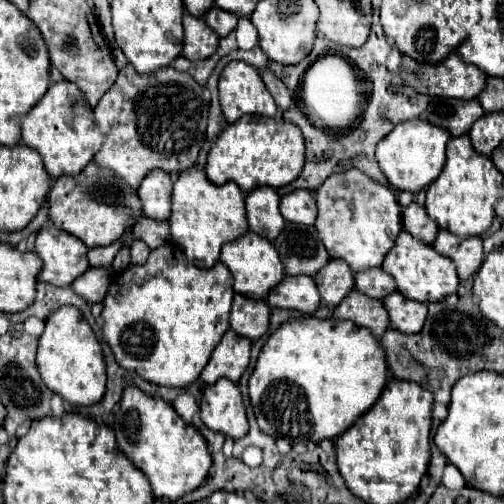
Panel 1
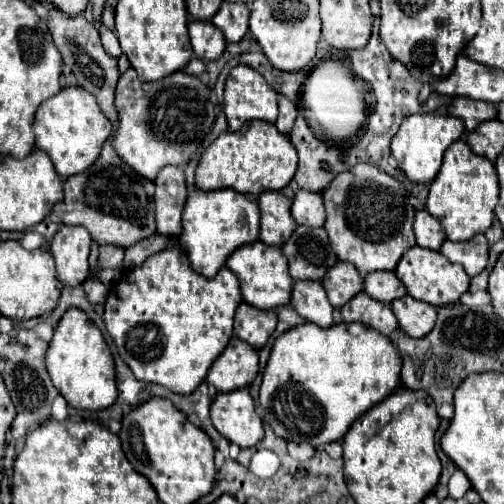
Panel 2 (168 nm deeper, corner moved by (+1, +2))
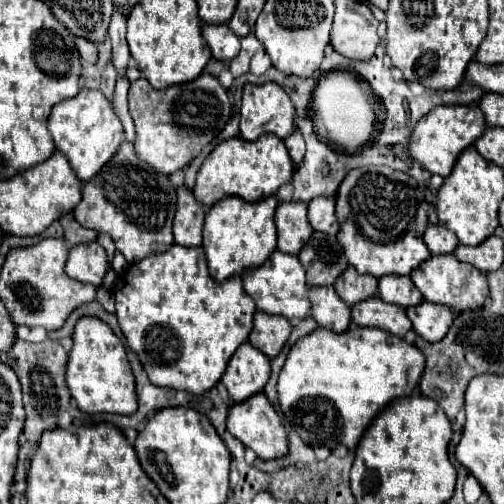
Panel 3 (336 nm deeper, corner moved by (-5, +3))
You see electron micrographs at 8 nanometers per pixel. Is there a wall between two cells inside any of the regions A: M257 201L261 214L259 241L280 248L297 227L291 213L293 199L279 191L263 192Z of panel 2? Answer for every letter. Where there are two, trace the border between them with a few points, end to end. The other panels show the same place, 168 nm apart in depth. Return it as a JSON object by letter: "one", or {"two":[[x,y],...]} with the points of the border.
{"A":"one"}

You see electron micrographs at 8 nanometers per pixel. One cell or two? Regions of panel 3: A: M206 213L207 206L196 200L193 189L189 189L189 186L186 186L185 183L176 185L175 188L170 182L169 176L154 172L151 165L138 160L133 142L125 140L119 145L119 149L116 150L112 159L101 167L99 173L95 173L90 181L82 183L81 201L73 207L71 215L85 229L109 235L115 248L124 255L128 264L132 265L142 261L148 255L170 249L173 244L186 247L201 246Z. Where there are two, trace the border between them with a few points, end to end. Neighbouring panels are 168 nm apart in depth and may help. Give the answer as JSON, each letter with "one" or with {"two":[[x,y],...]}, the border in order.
{"A":{"two":[[175,188],[174,197],[176,204],[171,225],[173,241],[175,243]]}}

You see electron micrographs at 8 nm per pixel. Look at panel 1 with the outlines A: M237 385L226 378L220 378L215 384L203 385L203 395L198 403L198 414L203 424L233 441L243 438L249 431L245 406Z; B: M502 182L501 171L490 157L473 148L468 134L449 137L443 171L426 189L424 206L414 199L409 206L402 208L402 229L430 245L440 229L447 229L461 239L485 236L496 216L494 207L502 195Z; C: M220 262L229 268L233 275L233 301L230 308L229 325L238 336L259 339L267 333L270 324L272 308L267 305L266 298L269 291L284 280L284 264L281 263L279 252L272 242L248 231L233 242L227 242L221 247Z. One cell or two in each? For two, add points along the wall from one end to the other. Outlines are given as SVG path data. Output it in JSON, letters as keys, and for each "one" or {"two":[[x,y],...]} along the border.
{"A":"one","B":{"two":[[424,206],[426,213],[439,229]]},"C":{"two":[[234,293],[237,292],[254,299],[265,299]]}}

